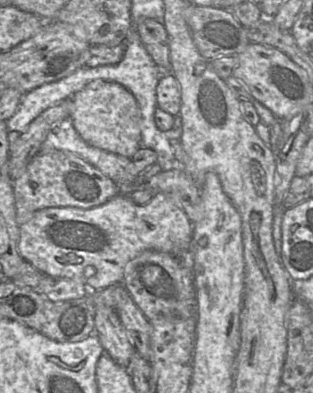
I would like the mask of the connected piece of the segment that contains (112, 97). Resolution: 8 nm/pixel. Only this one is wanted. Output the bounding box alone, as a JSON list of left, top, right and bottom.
[70,80,141,158]

